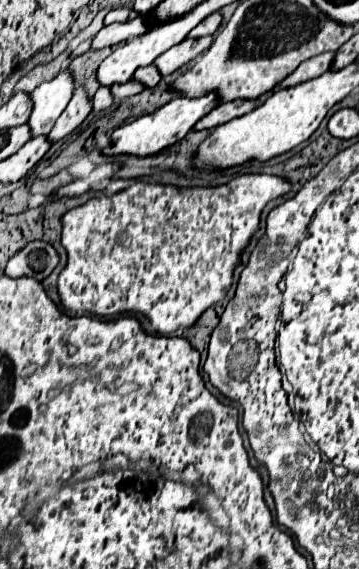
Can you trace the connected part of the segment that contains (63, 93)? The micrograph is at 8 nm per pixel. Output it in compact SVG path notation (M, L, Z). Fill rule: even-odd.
M65 66L53 80L43 82L37 90L31 92L33 98L33 114L29 118L33 136L47 136L57 120L57 116L65 110L73 96L73 72Z

